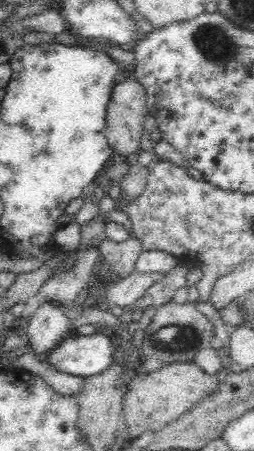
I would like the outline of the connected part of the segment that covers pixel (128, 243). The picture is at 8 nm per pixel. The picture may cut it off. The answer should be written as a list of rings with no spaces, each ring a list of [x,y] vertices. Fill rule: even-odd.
[[[130,236],[125,242],[113,242],[106,237],[97,247],[101,260],[113,271],[114,278],[120,279],[134,271],[135,262],[142,251],[142,242],[135,236]]]

